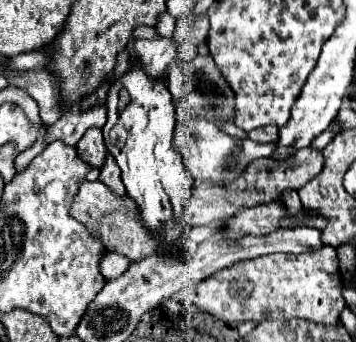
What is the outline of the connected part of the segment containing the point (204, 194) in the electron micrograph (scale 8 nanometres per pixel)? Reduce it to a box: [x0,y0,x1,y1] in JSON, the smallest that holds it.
[187,147,323,225]

